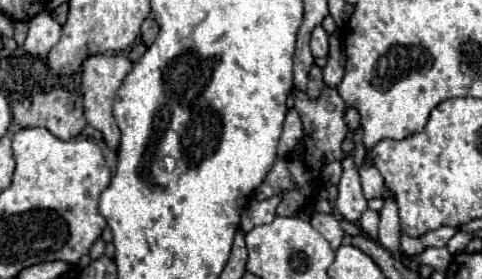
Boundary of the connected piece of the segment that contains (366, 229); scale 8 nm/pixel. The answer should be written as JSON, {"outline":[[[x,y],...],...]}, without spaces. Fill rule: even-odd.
{"outline":[[[367,209],[361,219],[359,219],[359,225],[361,225],[361,231],[373,239],[377,239],[377,225],[379,225],[379,213],[377,211],[371,211]]]}

